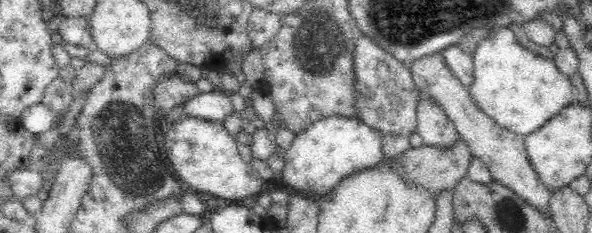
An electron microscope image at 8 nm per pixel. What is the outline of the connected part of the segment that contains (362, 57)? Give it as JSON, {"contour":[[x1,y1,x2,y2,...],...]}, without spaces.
{"contour":[[355,26,355,31,356,80,360,90,366,94,366,99,362,99,360,103,362,121,381,137,412,137,417,133,420,92,414,83,408,63,396,58,358,26]]}

